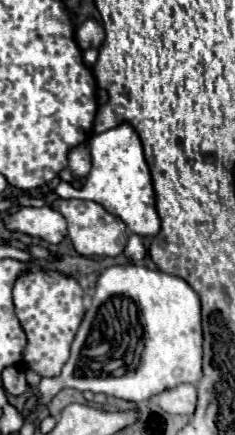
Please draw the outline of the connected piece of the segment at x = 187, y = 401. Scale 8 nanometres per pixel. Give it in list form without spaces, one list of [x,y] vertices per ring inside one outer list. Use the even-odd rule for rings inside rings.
[[[180,384],[172,390],[158,394],[158,404],[170,414],[194,414],[196,410],[196,388],[192,384]]]

